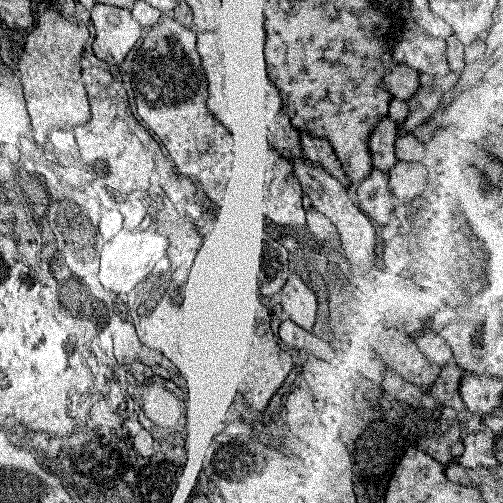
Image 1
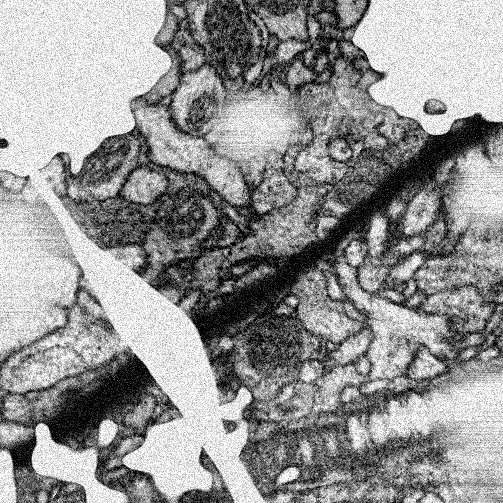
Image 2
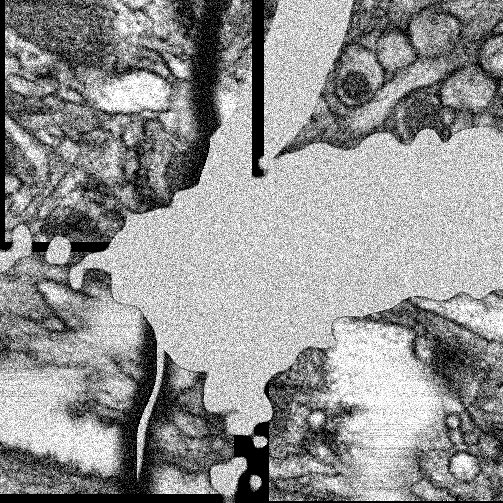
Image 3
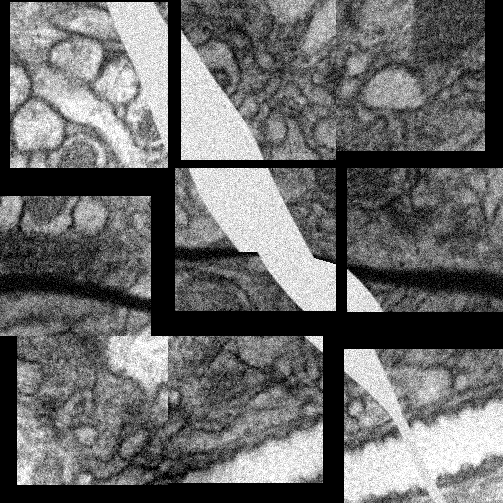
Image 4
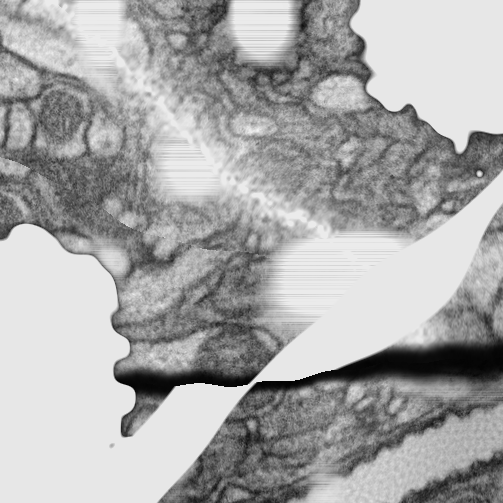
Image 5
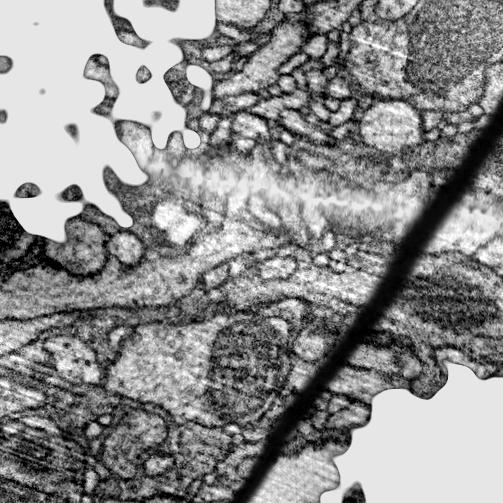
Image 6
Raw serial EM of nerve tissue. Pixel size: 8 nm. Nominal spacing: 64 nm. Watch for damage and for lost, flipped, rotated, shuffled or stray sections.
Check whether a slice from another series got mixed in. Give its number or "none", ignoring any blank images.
1

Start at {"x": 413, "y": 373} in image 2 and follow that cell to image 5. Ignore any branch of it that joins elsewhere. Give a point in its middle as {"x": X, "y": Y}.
{"x": 448, "y": 388}

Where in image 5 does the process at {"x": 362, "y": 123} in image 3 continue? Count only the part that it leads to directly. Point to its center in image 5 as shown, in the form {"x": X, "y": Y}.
{"x": 39, "y": 47}

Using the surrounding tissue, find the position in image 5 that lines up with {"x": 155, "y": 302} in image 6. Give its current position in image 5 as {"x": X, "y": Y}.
{"x": 137, "y": 321}

